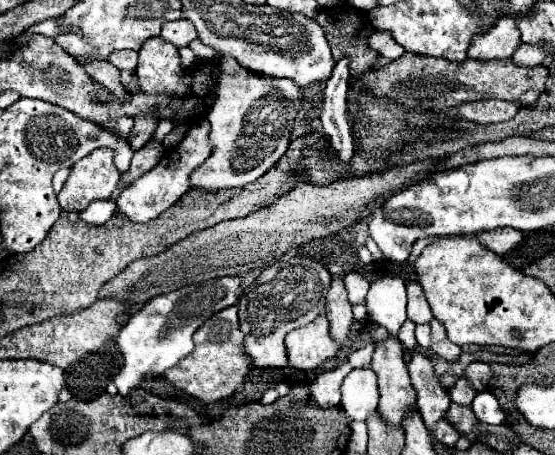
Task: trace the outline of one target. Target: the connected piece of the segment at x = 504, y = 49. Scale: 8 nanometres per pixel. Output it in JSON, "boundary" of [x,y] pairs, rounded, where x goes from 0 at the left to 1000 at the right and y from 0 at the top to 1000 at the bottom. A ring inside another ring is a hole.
{"boundary":[[[905,35],[894,57],[886,57],[876,75],[861,75],[850,84],[843,105],[843,127],[858,132],[905,132],[926,119],[937,101],[937,66],[919,35]]]}

